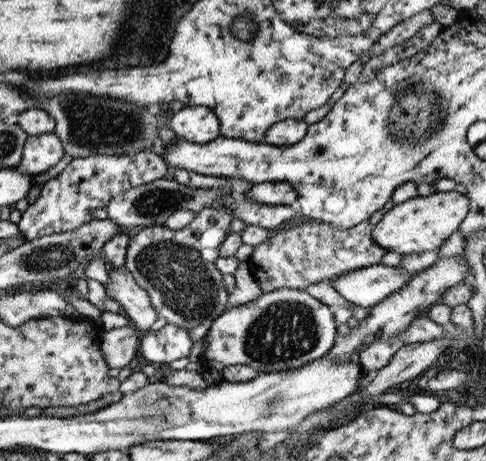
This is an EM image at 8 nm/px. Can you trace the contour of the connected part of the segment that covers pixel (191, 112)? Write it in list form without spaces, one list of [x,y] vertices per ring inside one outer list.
[[[183,106],[175,113],[169,113],[169,129],[177,140],[203,145],[219,137],[219,122],[211,109],[206,106]]]

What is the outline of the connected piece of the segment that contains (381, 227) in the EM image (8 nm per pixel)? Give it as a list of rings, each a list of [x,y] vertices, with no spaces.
[[[436,191],[429,196],[417,195],[400,203],[394,202],[391,209],[385,211],[379,222],[372,226],[370,233],[374,242],[386,252],[408,255],[435,250],[458,230],[468,207],[469,199],[456,191]]]

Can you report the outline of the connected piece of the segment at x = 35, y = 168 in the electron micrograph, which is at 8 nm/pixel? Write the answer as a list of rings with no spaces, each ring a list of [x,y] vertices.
[[[54,133],[27,135],[18,167],[31,176],[40,174],[55,166],[63,154],[62,144]]]

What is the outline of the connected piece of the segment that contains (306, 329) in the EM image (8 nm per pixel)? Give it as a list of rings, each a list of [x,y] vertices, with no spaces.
[[[303,289],[262,292],[255,300],[226,308],[212,320],[204,335],[204,367],[221,371],[231,364],[245,364],[257,373],[271,373],[305,366],[336,343],[332,311]]]

